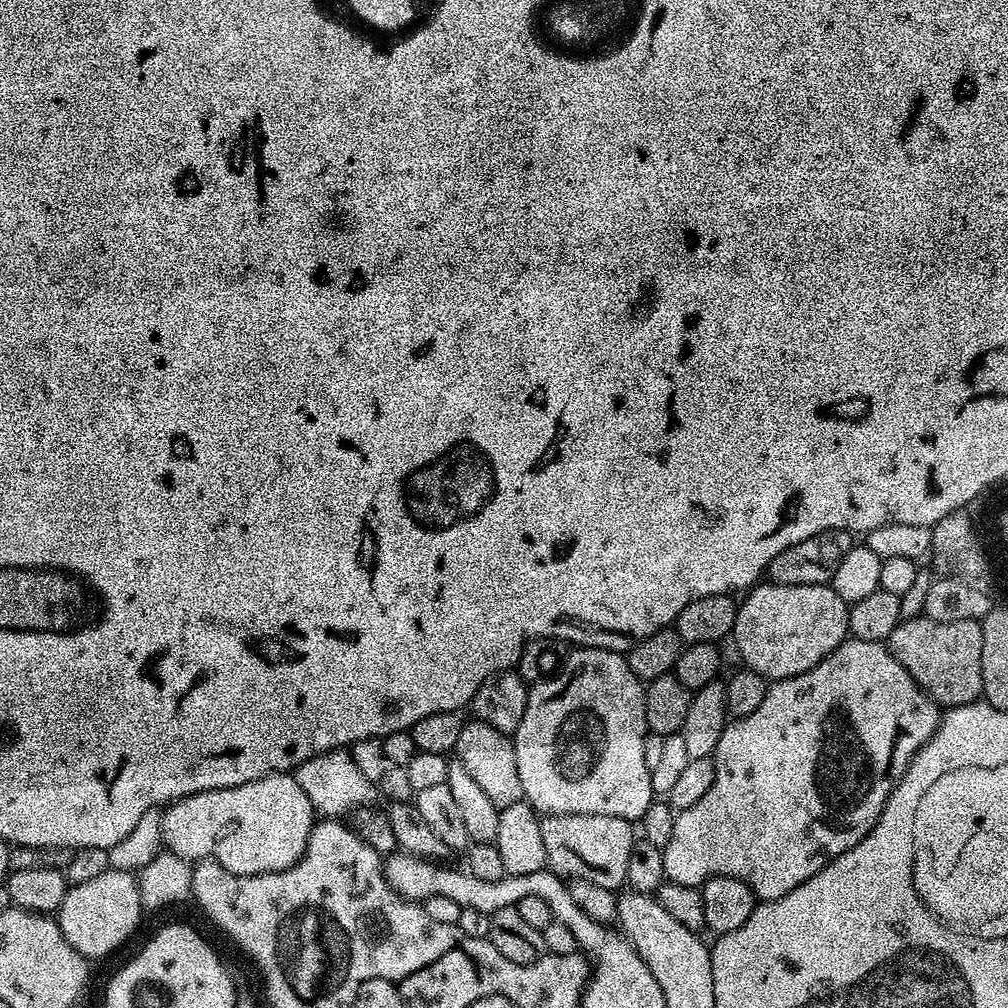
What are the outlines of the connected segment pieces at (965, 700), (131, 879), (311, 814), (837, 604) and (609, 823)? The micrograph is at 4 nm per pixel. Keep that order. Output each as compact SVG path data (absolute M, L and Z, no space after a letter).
M927 618L901 619L886 647L931 700L945 709L975 704L984 691L982 630L979 620L938 622Z
M109 867L91 882L71 885L66 898L62 898L62 906L54 913L54 919L75 952L95 962L131 938L132 931L140 924L140 912L142 905L137 877L131 872Z
M275 772L242 786L187 796L167 805L163 813L162 838L167 851L189 862L221 864L227 872L239 876L281 872L297 864L306 850L312 825L318 820L318 813L310 806L310 798L306 798L302 786L298 786L295 775L286 772Z
M760 582L744 598L736 609L732 636L743 663L769 682L785 680L818 666L849 635L849 605L829 585L782 586Z
M602 814L540 816L547 867L565 881L585 880L594 886L619 889L627 878L627 863L634 843L633 825L622 818Z

